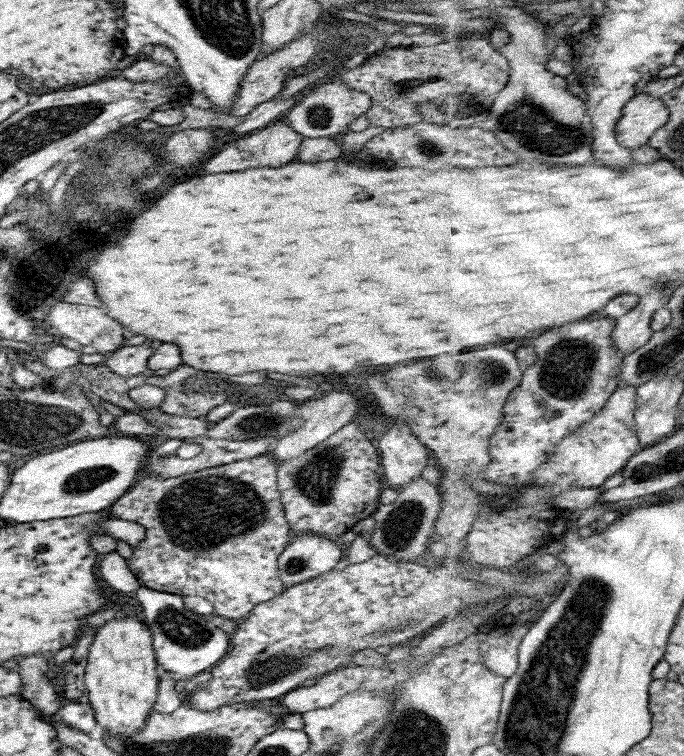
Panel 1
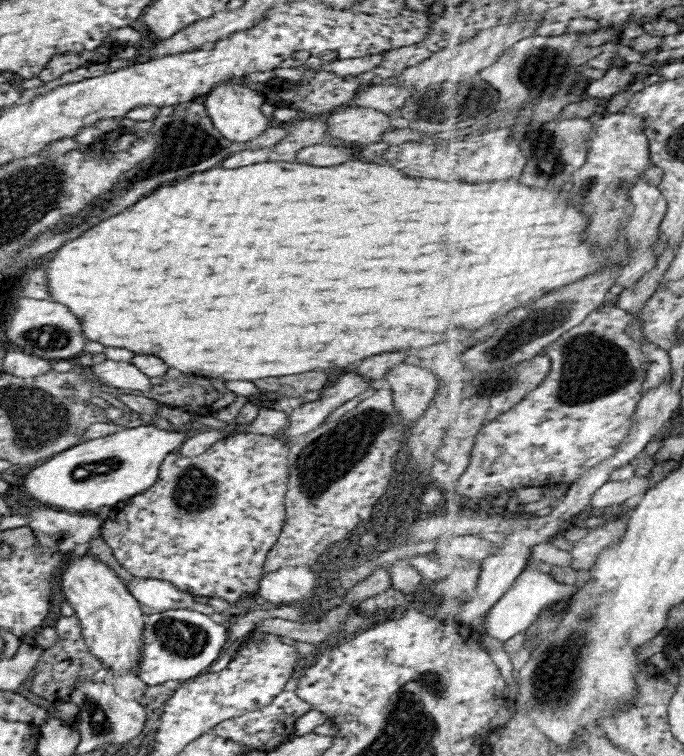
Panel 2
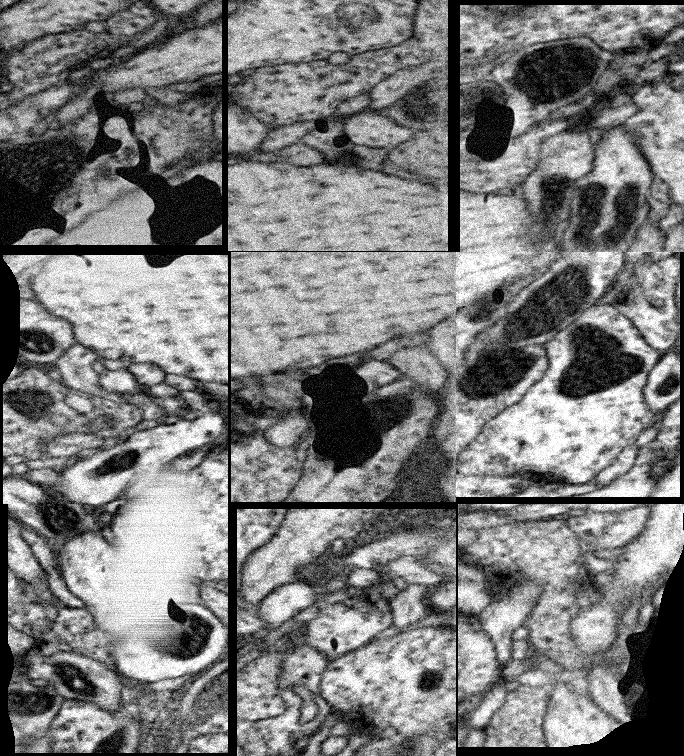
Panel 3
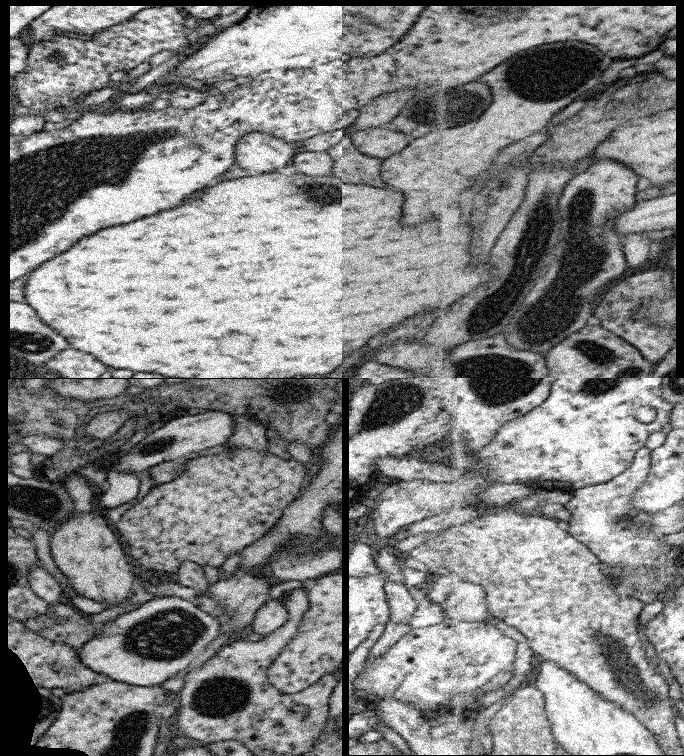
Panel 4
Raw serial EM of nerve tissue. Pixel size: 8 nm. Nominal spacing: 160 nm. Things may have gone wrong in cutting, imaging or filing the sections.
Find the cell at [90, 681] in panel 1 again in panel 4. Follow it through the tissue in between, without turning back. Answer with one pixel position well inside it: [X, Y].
[87, 551]

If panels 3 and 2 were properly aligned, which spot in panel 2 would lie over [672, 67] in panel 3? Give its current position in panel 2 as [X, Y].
[668, 63]

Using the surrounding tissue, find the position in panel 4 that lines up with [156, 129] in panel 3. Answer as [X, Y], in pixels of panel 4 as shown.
[171, 143]

